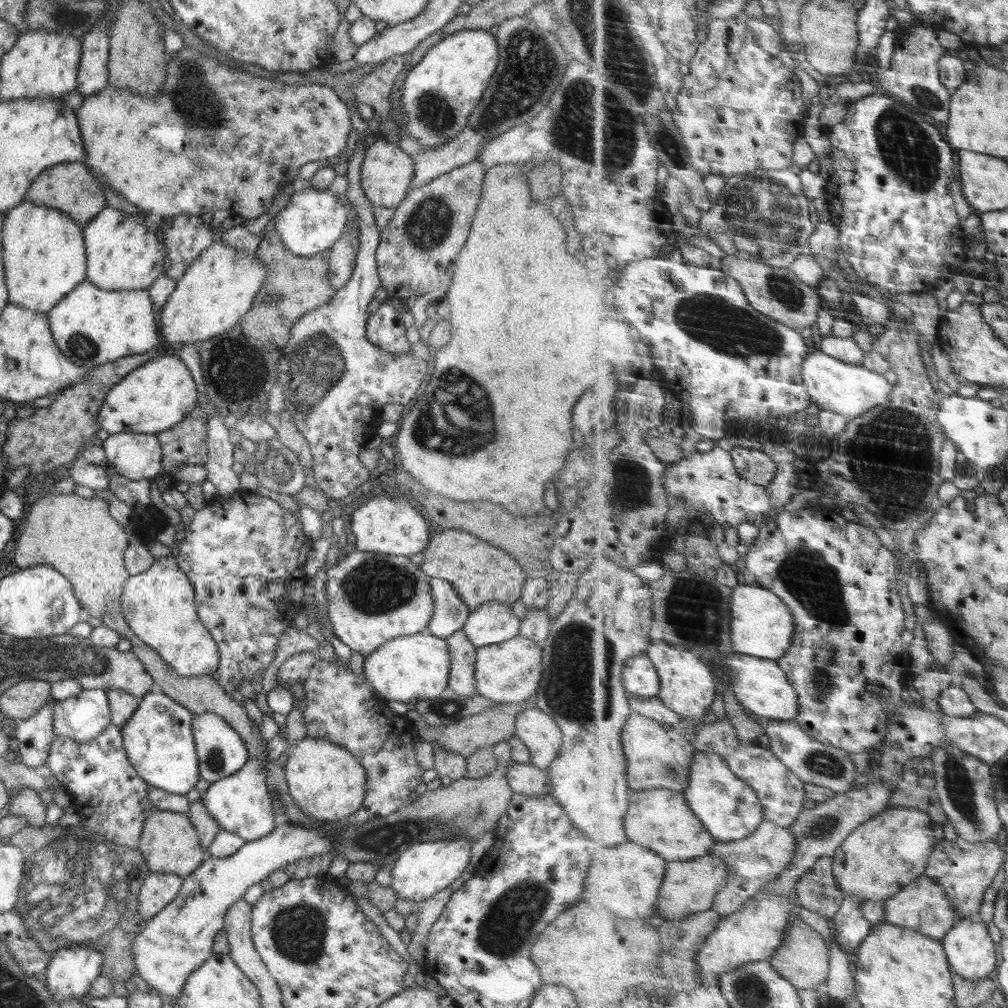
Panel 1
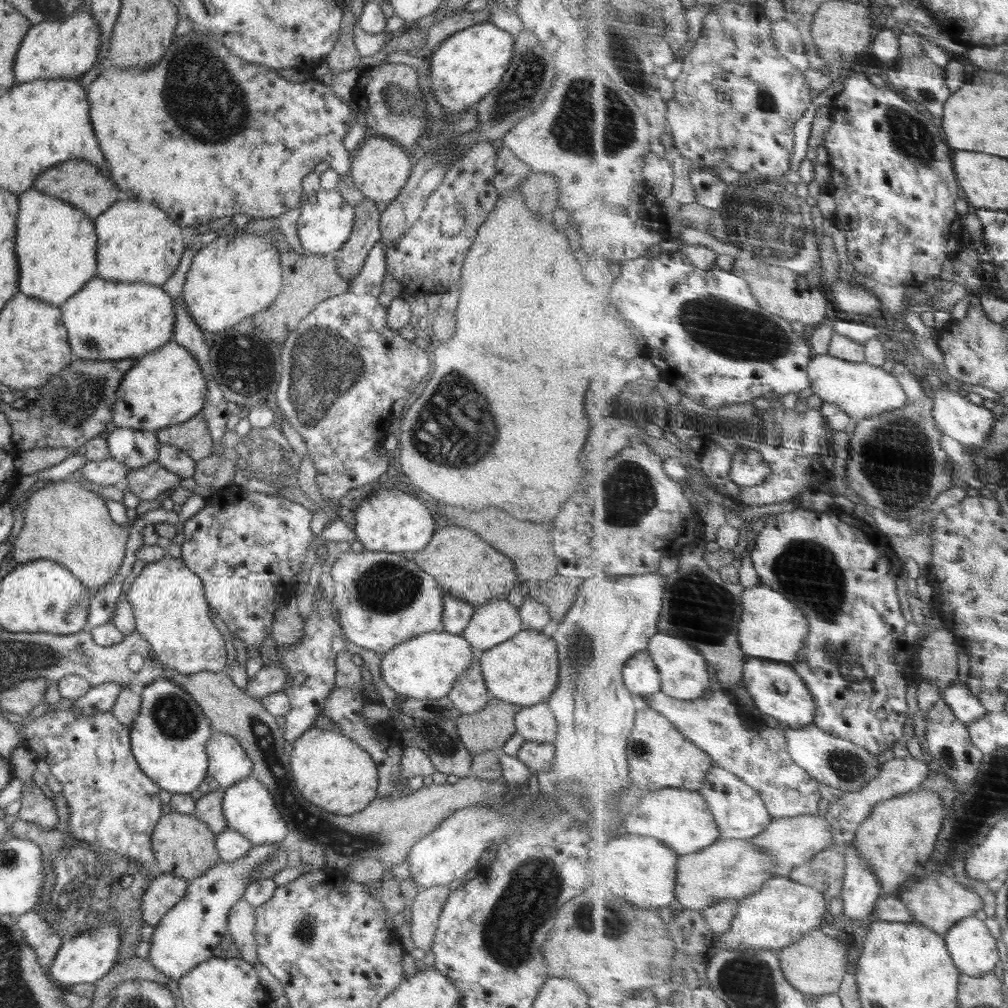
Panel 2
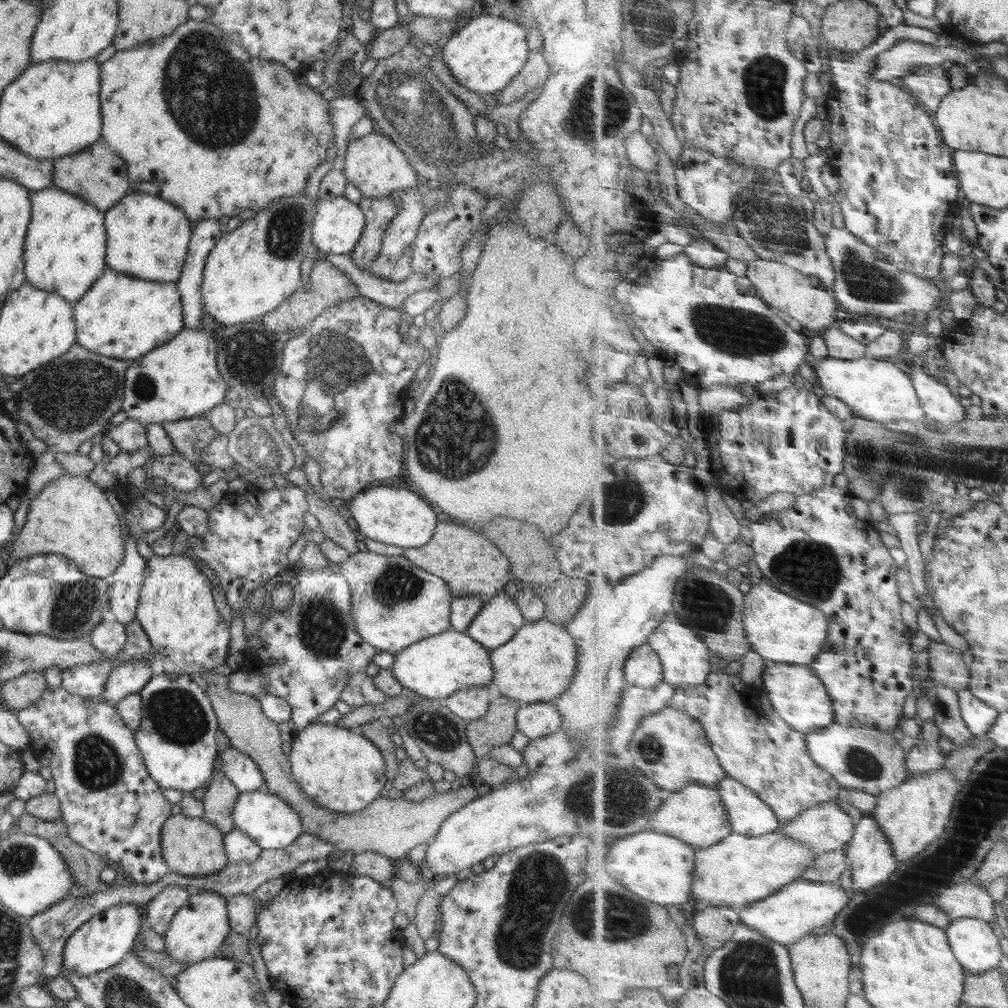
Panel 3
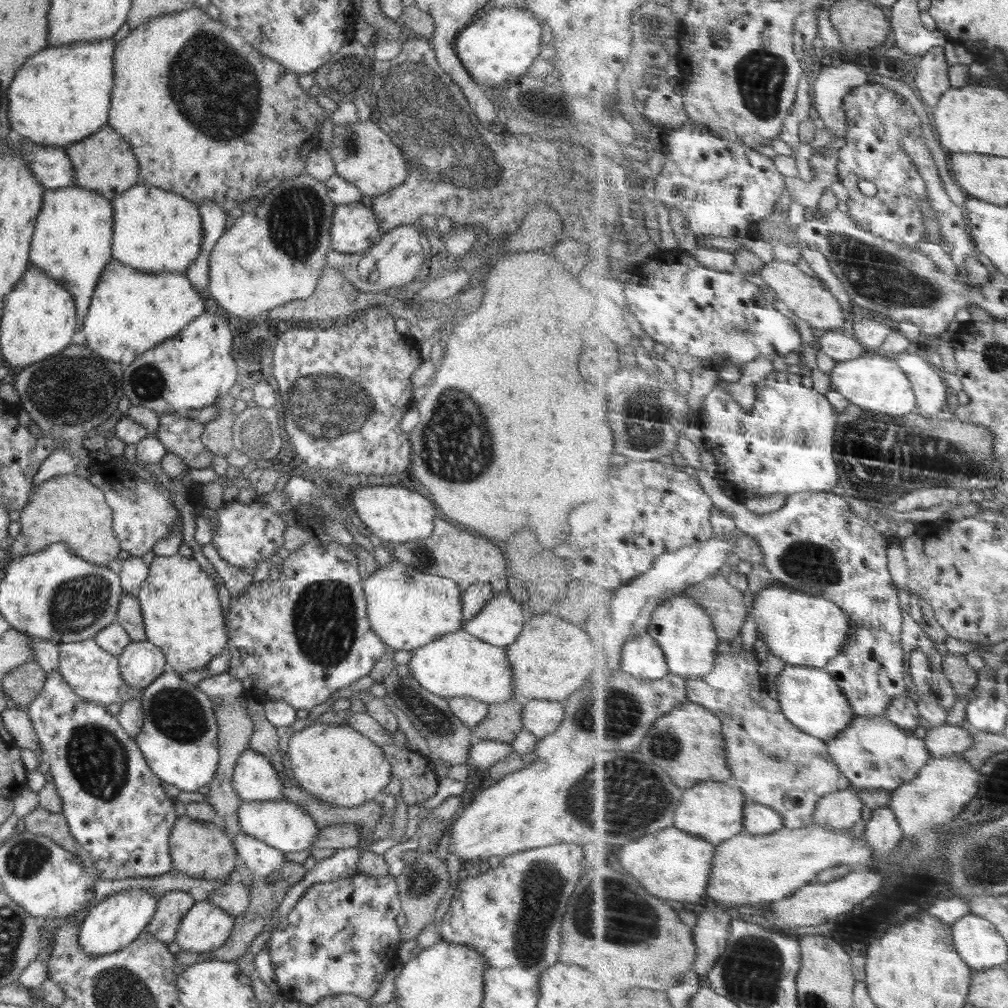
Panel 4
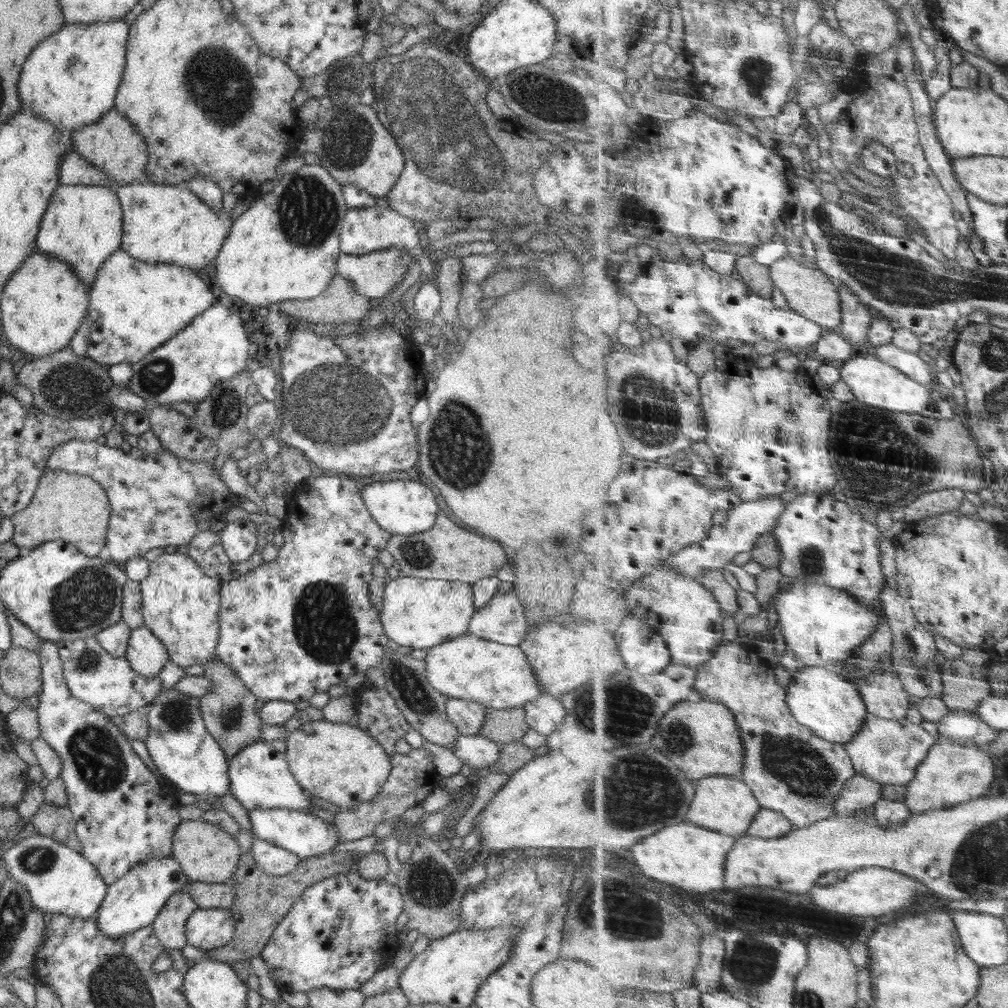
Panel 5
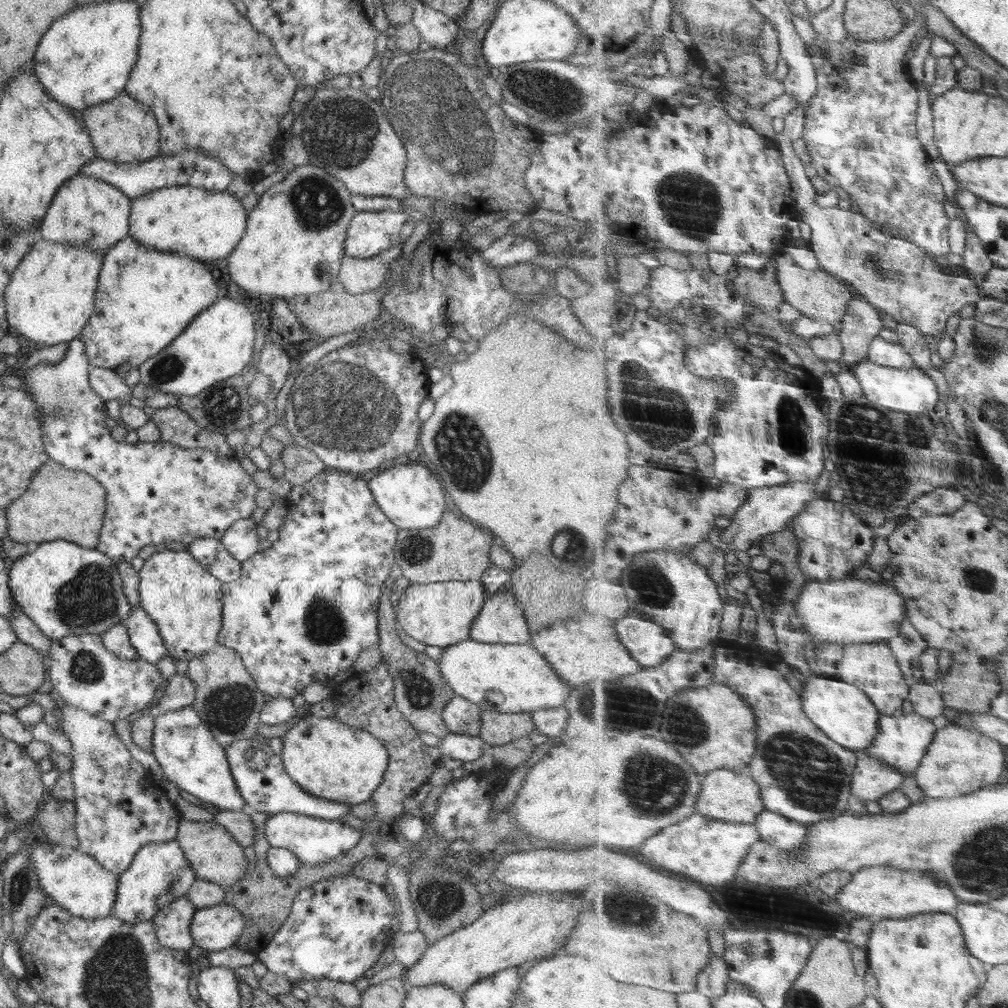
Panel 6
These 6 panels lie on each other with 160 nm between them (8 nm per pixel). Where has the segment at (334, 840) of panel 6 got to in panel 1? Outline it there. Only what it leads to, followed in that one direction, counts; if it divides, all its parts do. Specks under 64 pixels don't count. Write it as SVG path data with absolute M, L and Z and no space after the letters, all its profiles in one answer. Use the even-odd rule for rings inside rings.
M278 733L267 742L267 761L258 762L256 759L249 758L238 772L216 782L211 782L206 792L202 792L201 801L222 829L237 834L245 841L258 840L275 829L279 821L273 814L271 795L267 789L267 767L270 758L278 759L283 752L290 748L291 745L285 736Z

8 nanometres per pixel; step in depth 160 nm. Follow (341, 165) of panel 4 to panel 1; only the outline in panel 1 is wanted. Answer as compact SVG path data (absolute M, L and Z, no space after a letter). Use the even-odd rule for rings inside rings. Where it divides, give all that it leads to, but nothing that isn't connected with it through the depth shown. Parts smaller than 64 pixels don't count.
M382 139L369 140L365 156L363 156L360 184L371 204L394 210L410 191L414 175L414 162L410 159L410 155L400 149L398 144Z

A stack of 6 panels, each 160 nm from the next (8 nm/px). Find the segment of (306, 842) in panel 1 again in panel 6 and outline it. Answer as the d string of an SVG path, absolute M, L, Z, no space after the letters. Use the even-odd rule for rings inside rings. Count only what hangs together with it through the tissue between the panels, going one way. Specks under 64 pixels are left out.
M231 904L196 909L189 926L194 945L204 951L218 952L234 947L244 930L243 914Z

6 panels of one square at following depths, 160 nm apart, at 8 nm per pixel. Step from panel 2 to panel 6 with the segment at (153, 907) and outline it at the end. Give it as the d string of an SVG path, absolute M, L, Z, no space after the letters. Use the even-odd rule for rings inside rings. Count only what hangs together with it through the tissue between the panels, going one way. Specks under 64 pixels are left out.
M184 896L161 908L151 920L162 947L189 951L194 941L189 929L197 907Z

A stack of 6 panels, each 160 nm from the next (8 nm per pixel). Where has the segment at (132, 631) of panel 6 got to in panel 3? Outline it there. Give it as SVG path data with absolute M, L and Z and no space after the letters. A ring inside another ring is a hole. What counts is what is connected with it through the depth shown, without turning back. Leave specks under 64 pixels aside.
M122 660L116 663L105 682L102 698L116 704L125 696L139 693L152 676L151 664L150 660Z

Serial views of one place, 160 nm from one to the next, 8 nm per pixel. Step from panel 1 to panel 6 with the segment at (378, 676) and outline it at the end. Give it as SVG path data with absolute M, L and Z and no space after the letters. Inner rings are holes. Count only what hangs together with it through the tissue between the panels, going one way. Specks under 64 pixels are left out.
M468 639L443 648L437 660L443 679L456 695L475 702L482 710L529 713L562 706L574 687L556 676L550 663L532 645L486 644Z

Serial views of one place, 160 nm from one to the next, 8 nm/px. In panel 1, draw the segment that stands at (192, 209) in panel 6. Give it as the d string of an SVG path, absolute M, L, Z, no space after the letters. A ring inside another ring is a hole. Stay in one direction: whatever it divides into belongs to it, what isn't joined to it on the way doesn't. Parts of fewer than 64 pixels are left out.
M104 207L83 228L88 261L86 278L102 290L148 290L154 280L164 273L167 250L159 226L153 226L143 212L132 216L112 207Z

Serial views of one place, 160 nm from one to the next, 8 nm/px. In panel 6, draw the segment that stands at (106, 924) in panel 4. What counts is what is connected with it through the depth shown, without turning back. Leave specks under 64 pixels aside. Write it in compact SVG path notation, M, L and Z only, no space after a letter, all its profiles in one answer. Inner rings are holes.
M175 838L148 844L137 851L127 870L117 876L117 895L111 915L130 924L151 921L161 908L184 897L195 880L195 872Z

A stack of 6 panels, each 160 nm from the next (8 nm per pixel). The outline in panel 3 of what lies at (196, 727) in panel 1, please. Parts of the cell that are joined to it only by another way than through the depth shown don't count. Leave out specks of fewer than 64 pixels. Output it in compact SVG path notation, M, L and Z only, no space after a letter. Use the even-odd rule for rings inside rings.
M231 745L219 751L217 758L220 758L221 769L241 793L266 790L264 777L256 762L250 757Z

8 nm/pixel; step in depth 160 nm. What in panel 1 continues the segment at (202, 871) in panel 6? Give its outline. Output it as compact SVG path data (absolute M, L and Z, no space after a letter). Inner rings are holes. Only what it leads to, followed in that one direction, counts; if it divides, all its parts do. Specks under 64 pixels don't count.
M163 810L153 812L145 818L136 849L142 853L152 873L172 873L182 878L192 874L192 871L200 866L205 855L199 834L190 822L188 814Z

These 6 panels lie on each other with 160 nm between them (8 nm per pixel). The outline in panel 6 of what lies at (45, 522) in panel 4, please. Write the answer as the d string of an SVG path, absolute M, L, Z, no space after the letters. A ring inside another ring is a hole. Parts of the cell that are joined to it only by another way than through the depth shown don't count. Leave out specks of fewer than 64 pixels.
M49 458L32 477L26 493L6 507L7 536L27 546L66 539L80 547L96 549L103 525L105 499L105 489L92 476L68 470Z

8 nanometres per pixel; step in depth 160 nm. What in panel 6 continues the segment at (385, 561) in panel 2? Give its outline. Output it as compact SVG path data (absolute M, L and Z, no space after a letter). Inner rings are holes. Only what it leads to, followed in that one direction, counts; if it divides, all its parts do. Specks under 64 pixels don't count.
M480 580L428 584L408 582L396 608L396 621L414 640L444 648L469 639L472 623L482 610L486 598L487 594Z

